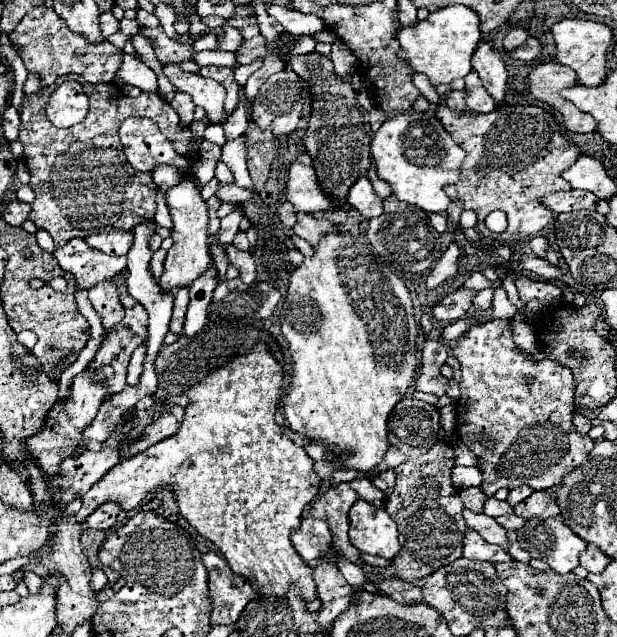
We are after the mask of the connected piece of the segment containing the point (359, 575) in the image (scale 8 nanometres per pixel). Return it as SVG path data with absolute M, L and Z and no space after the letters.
M339 556L337 568L341 570L341 574L345 576L345 580L347 580L353 588L357 588L357 590L363 588L363 584L365 584L365 574L363 574L363 570L361 570L357 564L353 564L353 562L347 560L345 556Z

